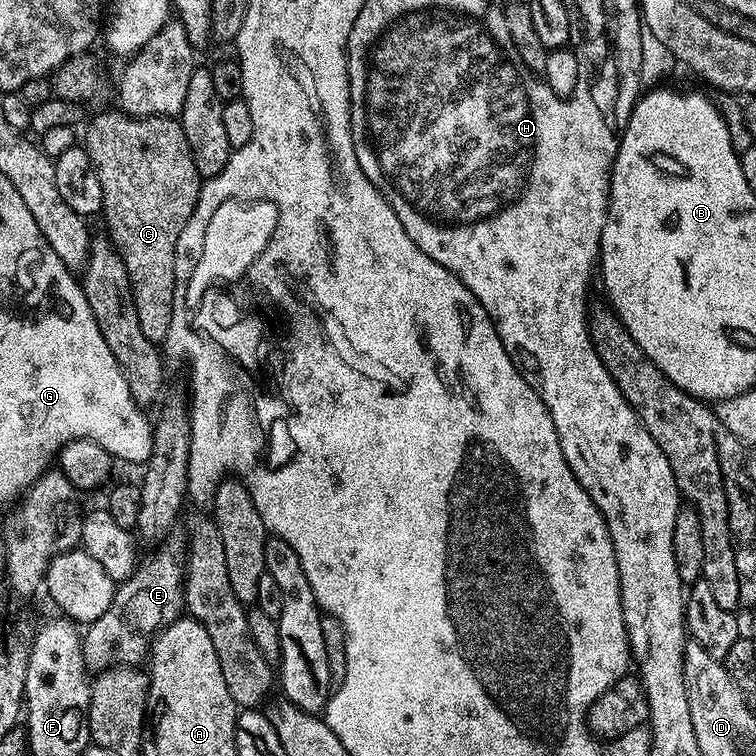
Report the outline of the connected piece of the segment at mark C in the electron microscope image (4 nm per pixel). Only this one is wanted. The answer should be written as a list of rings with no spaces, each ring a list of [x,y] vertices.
[[[113,110],[113,112],[102,112],[89,122],[88,129],[82,132],[82,146],[92,159],[92,165],[96,167],[98,182],[102,186],[102,198],[104,199],[102,212],[103,215],[108,215],[108,228],[112,231],[110,239],[120,251],[120,257],[126,266],[128,277],[132,283],[132,297],[138,310],[138,326],[142,326],[142,334],[146,334],[146,338],[150,338],[150,342],[154,342],[158,346],[163,345],[163,340],[167,338],[168,331],[173,331],[174,328],[174,313],[178,293],[176,275],[174,274],[174,258],[176,257],[178,238],[182,234],[182,230],[186,230],[186,222],[190,222],[190,214],[194,214],[202,187],[202,177],[200,171],[194,166],[190,142],[182,130],[179,119],[170,116],[128,116],[122,111]]]

